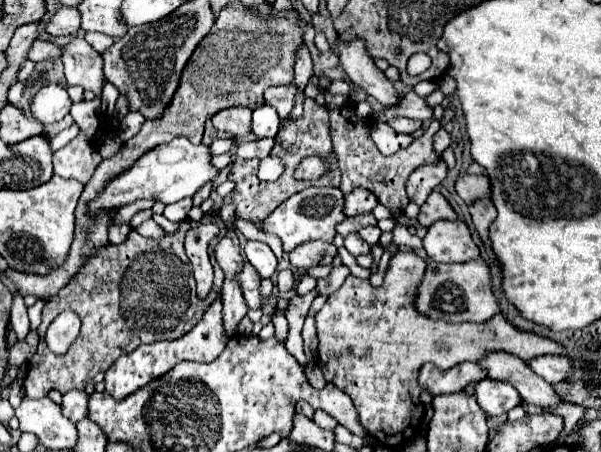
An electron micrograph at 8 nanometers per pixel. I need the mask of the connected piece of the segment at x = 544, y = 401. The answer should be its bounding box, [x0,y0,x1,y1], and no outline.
[480,352,564,408]

